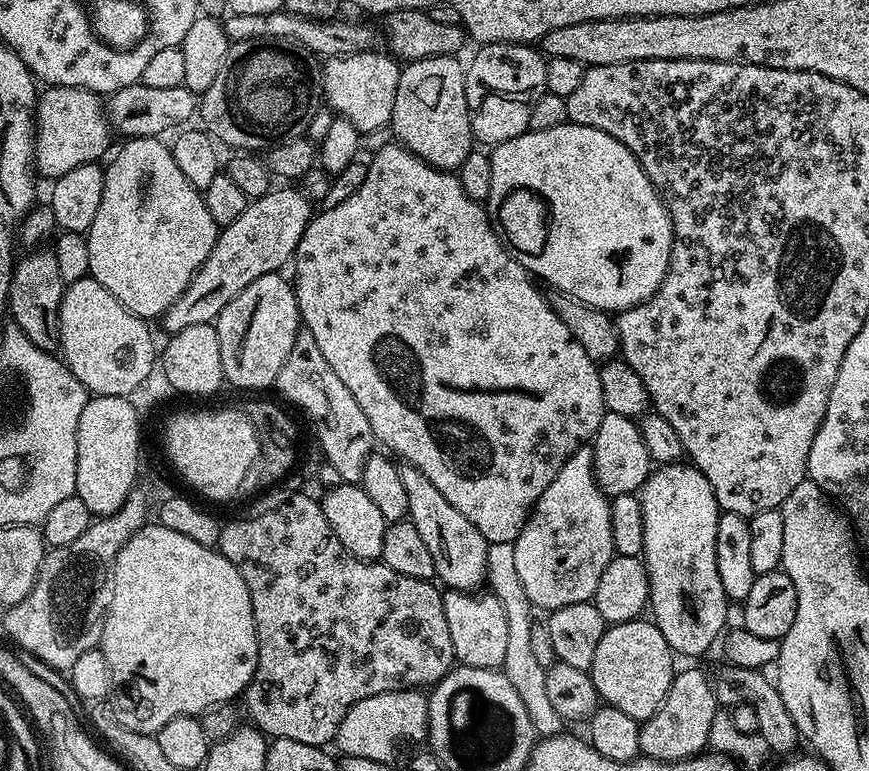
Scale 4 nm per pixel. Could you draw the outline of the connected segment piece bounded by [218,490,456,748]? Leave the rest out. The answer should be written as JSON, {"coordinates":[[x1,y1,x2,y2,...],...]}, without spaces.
{"coordinates":[[280,490,261,495,257,499,261,500,253,506,249,516,240,516,229,524,225,523,220,529,218,551,240,571,242,582,246,582,246,590,250,590,250,606,254,610,254,626,258,638,258,666,254,670,254,678,244,691,242,703,248,707,247,719,265,736,277,740,290,738,294,742,306,742,306,746,324,748,335,741,338,726,342,726,342,718,346,718,350,706,362,702,362,698,403,688,420,690,425,687,423,684,433,686,439,683,454,667,454,642,450,642,450,629,446,627,446,610,442,610,444,597,432,580,406,578,406,574,398,574,398,570,390,570,390,566,382,562,354,558,341,549,340,540,334,530,330,530,330,522,326,522,326,514,320,509,317,497,307,496,304,492,276,491]]}

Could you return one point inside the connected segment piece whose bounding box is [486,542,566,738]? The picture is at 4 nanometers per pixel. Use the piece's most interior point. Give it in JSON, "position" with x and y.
{"position":[528,677]}

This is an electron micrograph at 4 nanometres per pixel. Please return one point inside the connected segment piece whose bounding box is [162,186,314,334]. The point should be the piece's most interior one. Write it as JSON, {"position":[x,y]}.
{"position":[266,234]}

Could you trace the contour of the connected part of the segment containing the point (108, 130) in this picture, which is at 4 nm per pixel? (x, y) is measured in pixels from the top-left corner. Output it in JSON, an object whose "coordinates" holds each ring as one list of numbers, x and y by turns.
{"coordinates":[[61,84,45,87,36,101,34,119,36,122,34,168,39,175,41,172,42,175,49,176,49,181,55,182,59,176,70,174,70,170,78,166,103,161,113,147,114,132,108,123,105,105,97,93,85,88]]}

